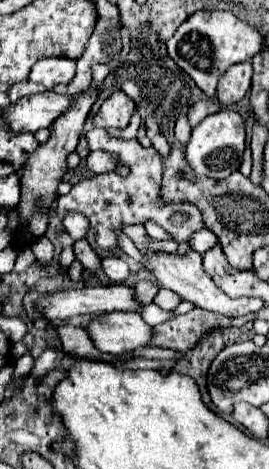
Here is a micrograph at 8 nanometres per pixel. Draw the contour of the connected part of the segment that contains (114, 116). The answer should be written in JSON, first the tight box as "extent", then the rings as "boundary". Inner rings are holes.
{"extent":[94,88,136,128],"boundary":[[[118,88],[100,106],[98,114],[94,116],[94,124],[98,128],[126,128],[134,108],[136,104]]]}

